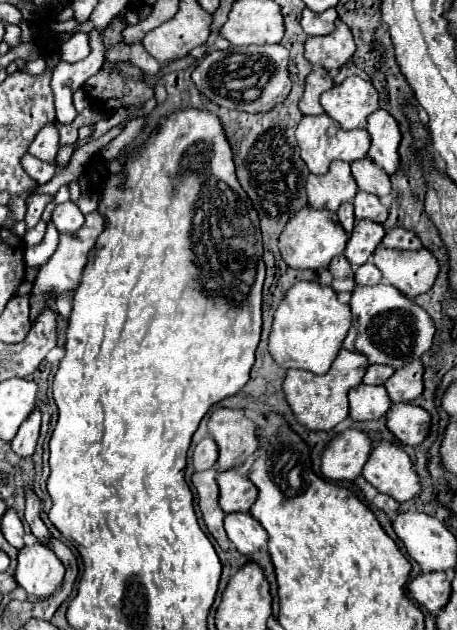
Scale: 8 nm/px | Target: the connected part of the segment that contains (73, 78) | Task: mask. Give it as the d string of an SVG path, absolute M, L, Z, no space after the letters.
M96 28L90 32L92 50L90 50L88 58L76 62L76 64L60 62L52 74L52 90L54 90L54 98L56 98L56 122L60 122L60 124L72 124L72 120L78 114L72 104L74 90L84 86L84 82L90 76L94 76L104 64L106 46L102 42L102 34L104 34L104 28Z

